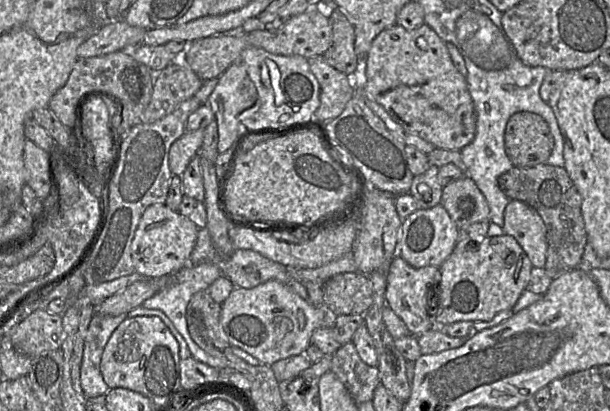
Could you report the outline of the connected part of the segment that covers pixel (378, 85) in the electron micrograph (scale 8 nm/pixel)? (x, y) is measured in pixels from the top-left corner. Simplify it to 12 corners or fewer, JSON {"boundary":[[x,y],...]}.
{"boundary":[[428,25],[382,30],[363,94],[445,150],[473,141],[466,78]]}

